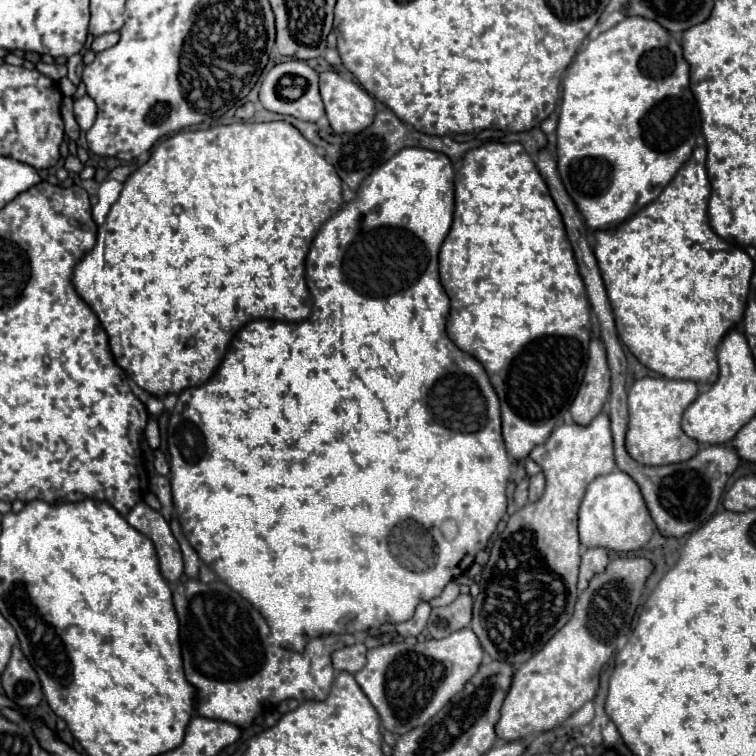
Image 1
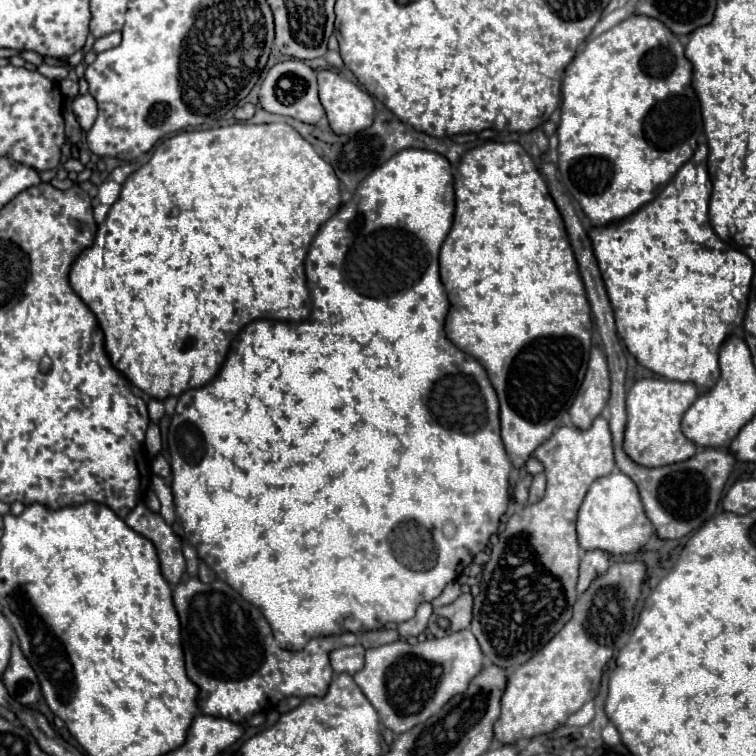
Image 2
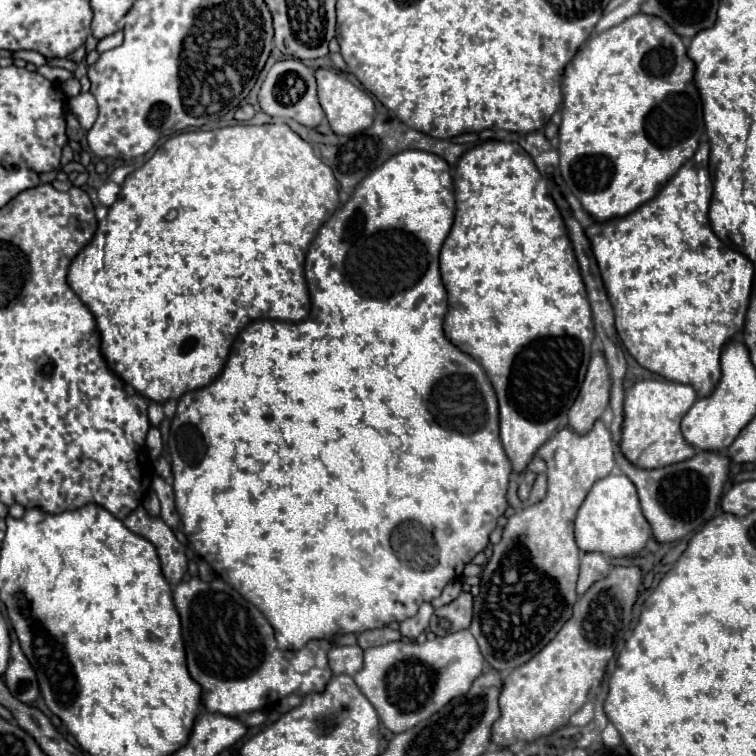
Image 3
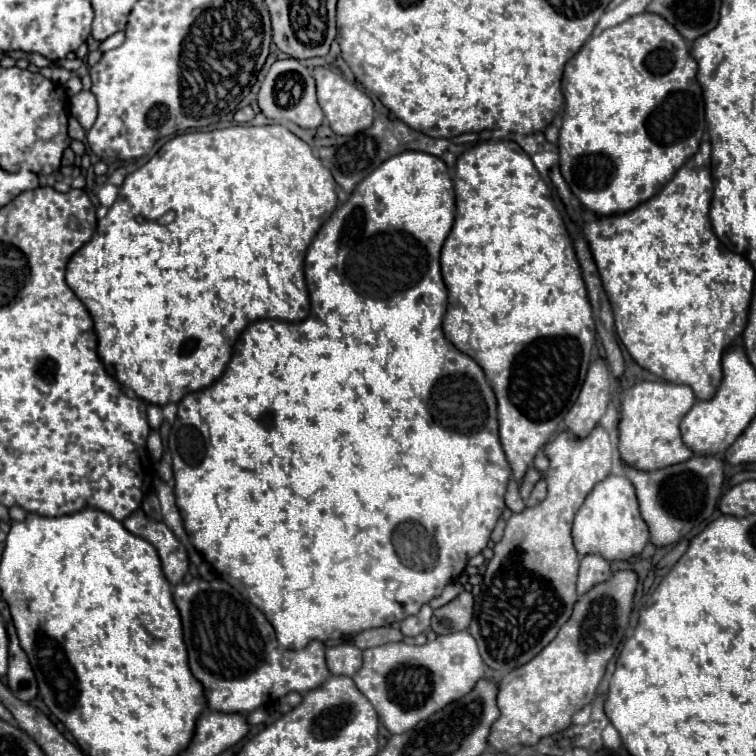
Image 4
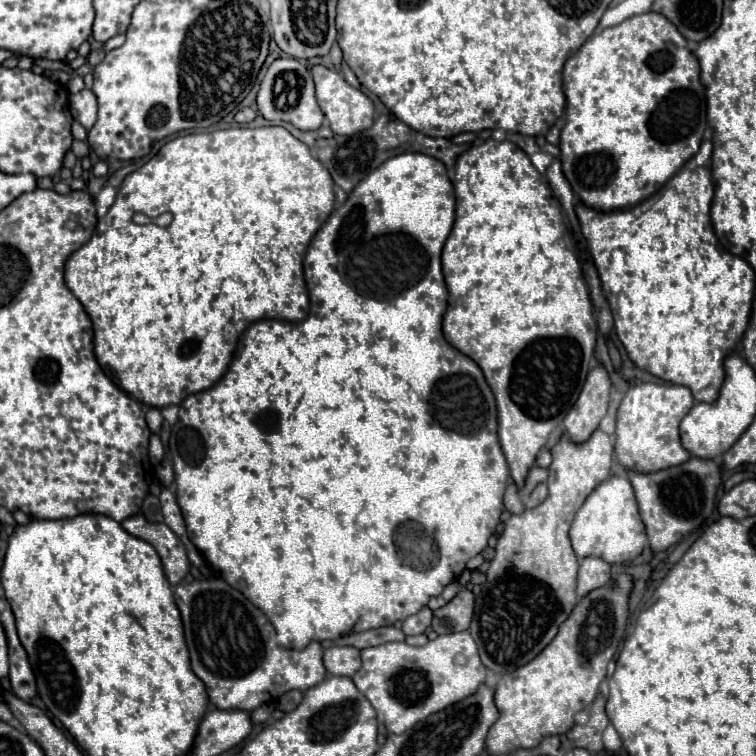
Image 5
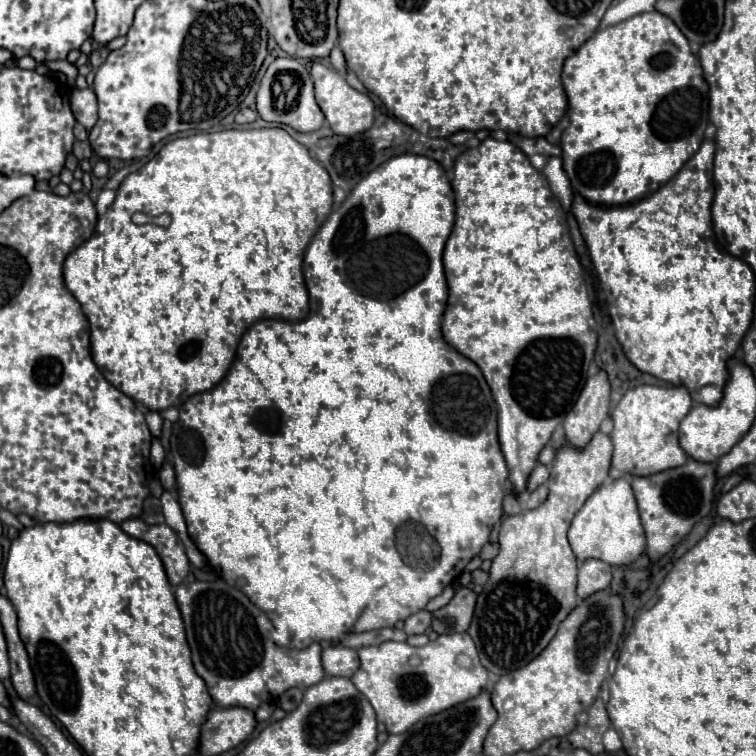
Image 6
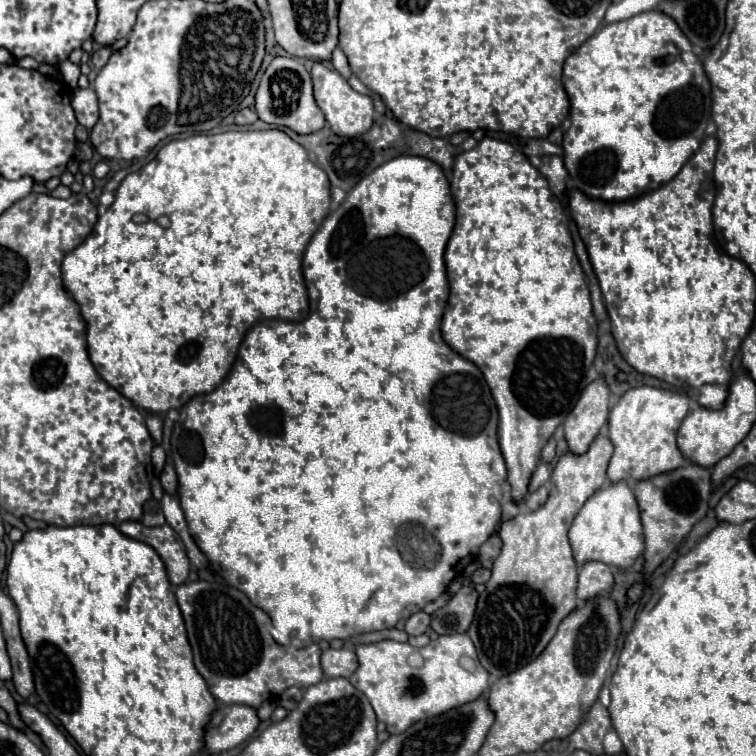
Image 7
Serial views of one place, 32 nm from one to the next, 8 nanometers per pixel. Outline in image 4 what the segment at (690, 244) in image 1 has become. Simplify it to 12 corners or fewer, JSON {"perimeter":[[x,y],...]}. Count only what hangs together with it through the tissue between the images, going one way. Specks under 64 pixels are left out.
{"perimeter":[[710,142],[582,228],[642,368],[708,400],[752,264],[710,226]]}

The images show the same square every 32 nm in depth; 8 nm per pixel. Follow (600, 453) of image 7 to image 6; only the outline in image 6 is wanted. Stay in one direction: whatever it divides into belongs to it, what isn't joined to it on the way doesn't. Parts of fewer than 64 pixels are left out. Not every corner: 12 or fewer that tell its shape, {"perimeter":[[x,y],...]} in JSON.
{"perimeter":[[610,436],[556,450],[548,498],[502,522],[468,634],[496,676],[578,604],[568,528]]}

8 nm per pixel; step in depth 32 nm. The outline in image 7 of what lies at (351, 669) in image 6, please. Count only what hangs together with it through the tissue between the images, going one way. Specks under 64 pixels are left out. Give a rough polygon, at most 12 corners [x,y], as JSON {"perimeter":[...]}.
{"perimeter":[[350,648],[322,652],[328,678],[350,678],[358,668]]}

